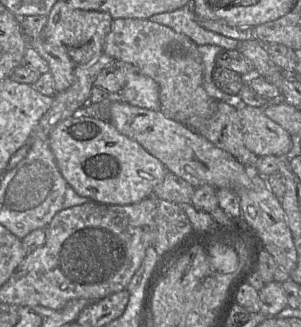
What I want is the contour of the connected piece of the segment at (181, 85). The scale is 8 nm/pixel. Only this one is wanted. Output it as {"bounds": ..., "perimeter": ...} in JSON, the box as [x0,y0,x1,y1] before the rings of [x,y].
{"bounds":[103,18,217,125],"perimeter":[[[133,18],[114,19],[112,21],[111,30],[106,35],[104,40],[103,53],[110,56],[115,61],[125,62],[127,64],[134,66],[141,74],[155,80],[159,85],[160,111],[162,111],[162,113],[167,117],[177,122],[183,123],[185,125],[185,121],[191,117],[209,117],[210,115],[213,115],[213,113],[216,111],[217,101],[208,95],[203,85],[203,62],[202,57],[198,50],[198,46],[188,36],[176,32],[170,27],[153,22],[150,19],[133,19]]]}

